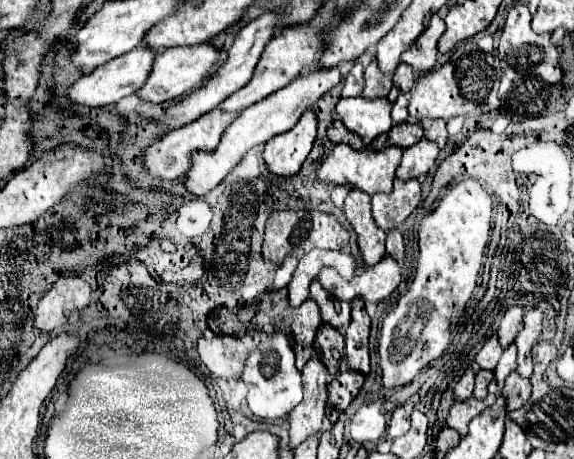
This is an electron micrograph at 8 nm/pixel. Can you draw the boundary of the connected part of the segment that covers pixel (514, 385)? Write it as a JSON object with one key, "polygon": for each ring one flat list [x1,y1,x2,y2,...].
{"polygon":[[511,372,509,378,505,380,505,386,503,386,501,394,507,396,507,412,511,412,515,408,521,408,531,396,531,380,521,378,517,372]]}

